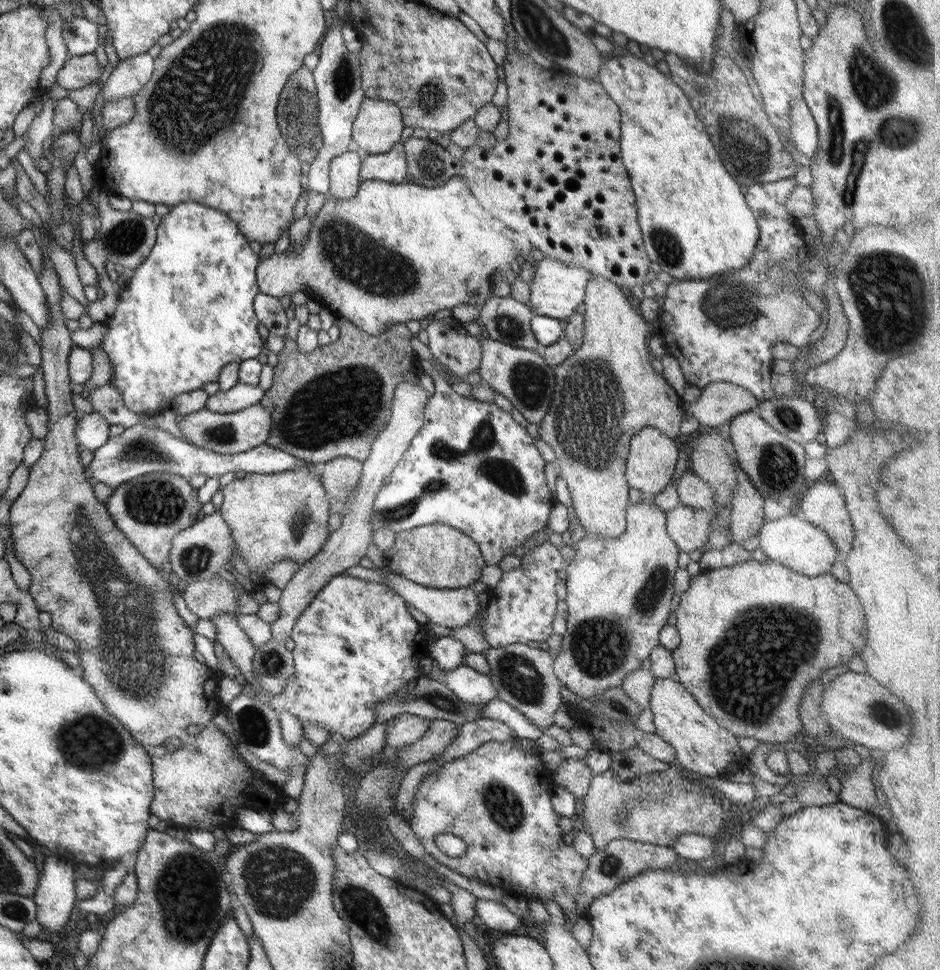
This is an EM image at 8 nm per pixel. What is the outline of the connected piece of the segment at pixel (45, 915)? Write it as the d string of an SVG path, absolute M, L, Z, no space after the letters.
M50 855L44 862L38 891L33 897L38 905L36 922L50 933L47 938L53 940L56 940L53 932L60 932L66 926L78 901L74 869L56 856Z

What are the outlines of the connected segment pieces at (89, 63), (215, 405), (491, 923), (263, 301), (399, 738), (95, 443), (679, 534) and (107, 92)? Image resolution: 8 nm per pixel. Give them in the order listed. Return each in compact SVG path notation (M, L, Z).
M95 53L69 56L63 68L59 70L55 83L66 90L78 90L88 84L98 83L101 76L103 76L103 68L100 67Z
M238 383L234 388L230 388L230 391L218 391L214 396L209 396L205 408L218 414L240 412L261 403L264 394L264 390L259 386Z
M477 899L476 916L480 917L486 927L502 930L506 934L522 925L518 915L512 914L502 902L493 900Z
M258 293L253 300L255 316L259 324L263 324L269 334L274 336L286 336L288 328L288 316L278 297Z
M400 713L388 724L387 745L392 749L402 749L418 742L429 731L431 720L412 713Z
M98 412L81 414L75 431L81 451L96 451L110 439L111 425Z
M682 503L666 512L667 533L682 552L704 550L709 537L712 516L708 511L696 511Z
M140 53L121 59L102 86L102 100L111 102L125 96L136 96L150 82L155 69L155 58Z

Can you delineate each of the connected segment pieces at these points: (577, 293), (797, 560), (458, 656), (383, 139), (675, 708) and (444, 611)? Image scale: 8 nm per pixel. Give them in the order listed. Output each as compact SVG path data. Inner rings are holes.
M544 257L542 261L534 263L536 264L534 278L529 285L531 288L529 306L533 314L549 316L559 321L564 318L569 319L576 312L578 304L583 302L586 287L593 278L593 274L585 268L566 266L550 257Z
M794 516L780 518L776 522L765 522L757 535L760 537L759 546L770 559L806 576L830 572L832 565L841 557L837 546L825 530L810 522L802 522Z
M451 635L437 637L428 644L429 657L436 660L442 672L450 672L465 664L467 649Z
M365 97L353 124L352 138L369 154L382 154L400 141L405 124L399 106Z
M657 678L651 686L649 706L656 727L654 734L667 742L677 754L684 768L698 772L705 777L726 777L727 772L741 770L737 764L744 764L744 753L738 746L738 737L718 723L696 702L695 696L678 680Z
M388 565L382 567L375 567L380 570L382 578L385 580L387 586L394 592L397 592L405 602L408 602L410 606L414 606L416 610L420 610L424 616L426 616L429 622L434 622L438 626L446 626L446 628L454 629L460 628L465 624L468 624L472 618L474 618L480 611L480 600L478 595L470 589L466 588L426 588L421 584L416 584L407 578L404 578L401 574L390 570Z

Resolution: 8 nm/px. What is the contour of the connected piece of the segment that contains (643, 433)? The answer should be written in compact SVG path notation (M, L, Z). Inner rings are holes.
M644 427L632 440L630 440L630 452L627 456L625 477L629 488L635 488L654 497L660 494L666 485L672 480L672 474L678 462L679 448L672 438L668 438L656 427Z

